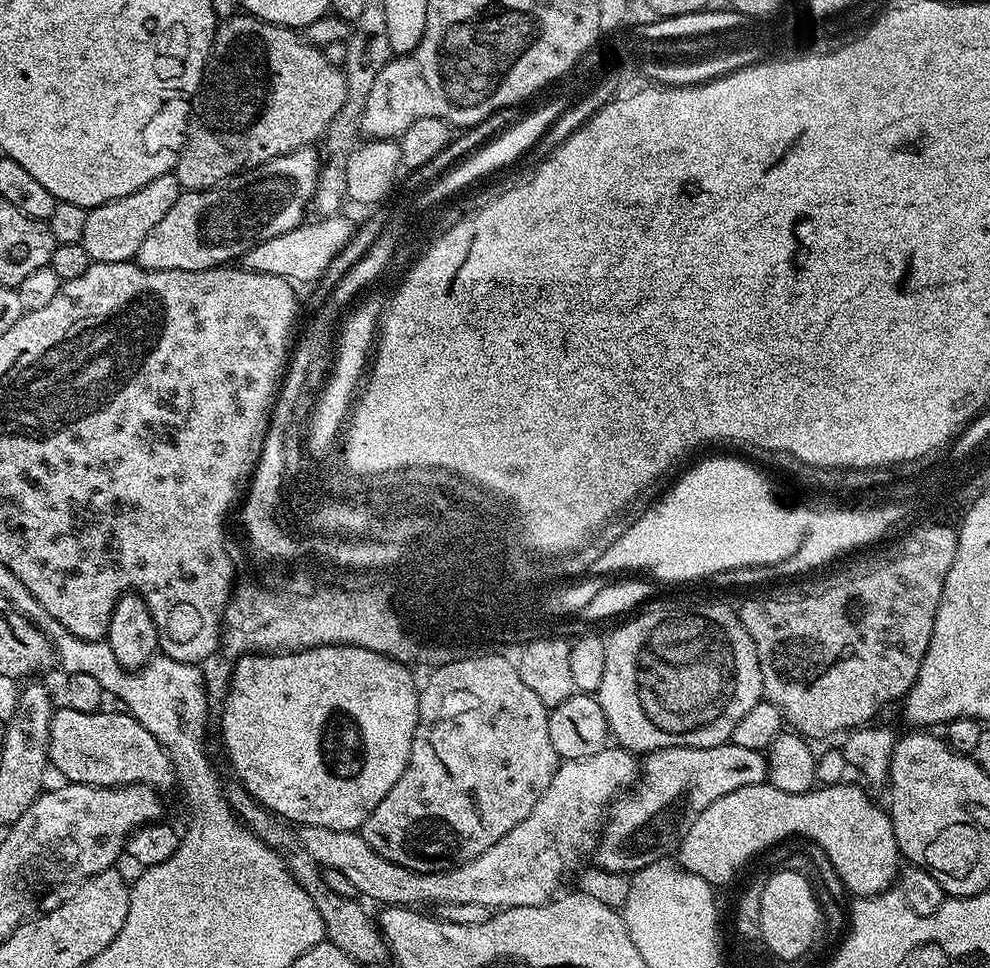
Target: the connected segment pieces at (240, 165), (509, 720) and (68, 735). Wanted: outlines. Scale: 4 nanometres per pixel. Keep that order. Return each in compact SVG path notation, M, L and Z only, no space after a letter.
M247 14L220 20L208 52L208 63L204 66L204 78L192 98L188 134L176 160L174 175L181 189L189 192L215 188L239 172L251 172L282 154L315 145L315 140L327 133L334 114L342 110L345 102L346 78L341 65L331 64L323 51L315 48L297 29L284 28Z
M494 657L466 658L465 661L444 665L433 671L428 677L430 677L429 680L422 684L418 692L420 698L418 722L414 730L412 749L406 770L402 774L402 778L398 778L398 782L394 782L390 794L386 794L386 798L382 798L382 802L378 802L378 806L370 814L370 818L364 823L362 829L362 835L366 838L366 842L370 842L370 846L374 850L378 850L378 854L382 854L382 858L386 858L398 866L406 866L415 872L441 872L447 868L457 868L460 864L478 858L478 854L490 850L490 846L494 846L494 842L498 842L498 838L510 834L510 830L514 830L514 826L518 826L518 822L522 822L522 818L526 818L526 814L530 814L530 810L534 810L534 806L538 806L538 798L542 798L542 794L546 794L546 786L550 786L550 778L554 778L558 767L554 742L550 742L549 705L544 704L542 698L538 698L538 694L534 694L534 690L530 690L530 686L526 686L526 682L522 682L515 663Z
M60 706L53 711L52 720L48 723L50 730L50 738L48 739L48 758L53 769L64 775L63 779L69 784L89 784L90 786L98 786L99 788L114 788L126 784L148 784L157 790L165 790L164 788L173 787L176 784L176 771L172 769L172 763L168 757L168 751L161 746L158 738L154 738L154 734L150 734L150 730L146 730L146 726L142 726L142 722L138 722L127 711L108 712L109 710L101 710L99 712L79 712L67 706Z

